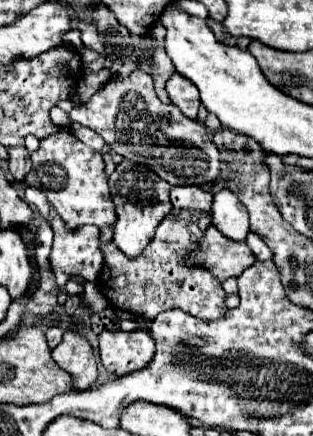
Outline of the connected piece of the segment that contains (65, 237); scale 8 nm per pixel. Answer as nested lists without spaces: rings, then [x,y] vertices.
[[[56,216],[50,222],[50,228],[54,232],[54,244],[50,252],[50,266],[54,272],[56,284],[64,289],[72,276],[80,276],[86,282],[96,282],[98,274],[102,270],[102,252],[100,252],[100,230],[96,226],[82,226],[80,230],[66,230],[64,222]]]

